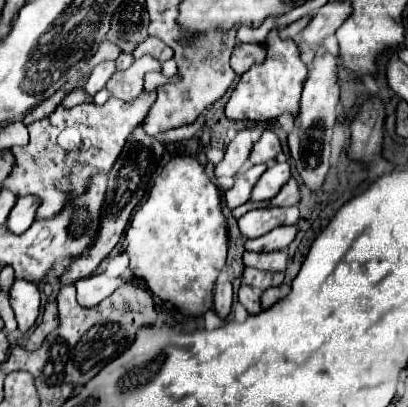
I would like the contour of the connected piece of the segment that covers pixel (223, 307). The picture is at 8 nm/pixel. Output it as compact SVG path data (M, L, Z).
M229 280L217 282L217 286L215 286L215 312L221 318L227 318L227 314L231 310L231 298L233 298L231 282Z

